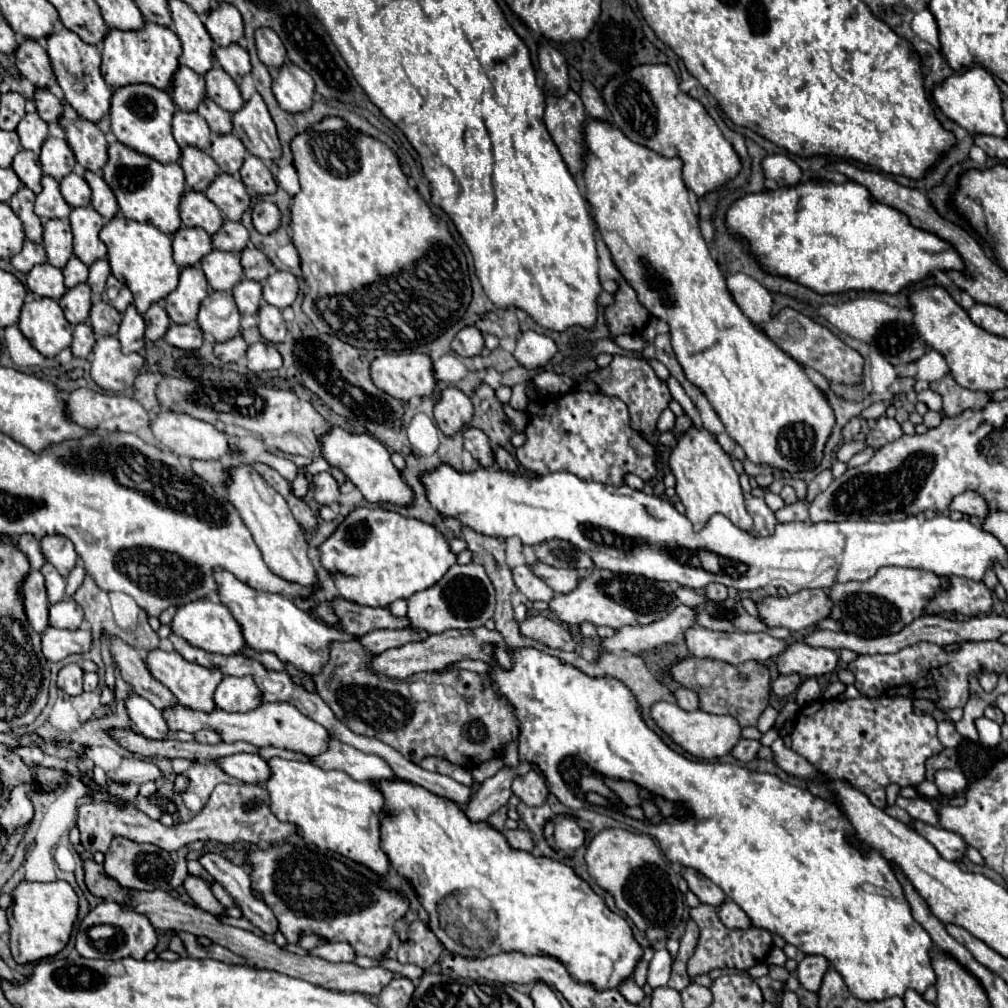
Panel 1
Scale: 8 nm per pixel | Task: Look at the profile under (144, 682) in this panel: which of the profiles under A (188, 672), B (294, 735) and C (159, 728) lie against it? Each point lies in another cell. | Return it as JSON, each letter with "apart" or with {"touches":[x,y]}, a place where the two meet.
{"A":{"touches":[157,679]},"B":{"touches":[169,705]},"C":{"touches":[148,700]}}

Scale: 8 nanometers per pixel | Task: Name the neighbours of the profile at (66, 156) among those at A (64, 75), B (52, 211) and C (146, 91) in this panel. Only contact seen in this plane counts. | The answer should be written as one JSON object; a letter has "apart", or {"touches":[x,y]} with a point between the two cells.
{"A":"apart","B":{"touches":[51,177]},"C":"apart"}

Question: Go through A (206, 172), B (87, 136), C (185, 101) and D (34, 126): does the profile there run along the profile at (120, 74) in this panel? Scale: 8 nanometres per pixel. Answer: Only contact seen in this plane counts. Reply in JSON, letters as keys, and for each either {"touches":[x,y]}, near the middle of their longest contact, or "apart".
{"A":"apart","B":"apart","C":{"touches":[172,77]},"D":"apart"}

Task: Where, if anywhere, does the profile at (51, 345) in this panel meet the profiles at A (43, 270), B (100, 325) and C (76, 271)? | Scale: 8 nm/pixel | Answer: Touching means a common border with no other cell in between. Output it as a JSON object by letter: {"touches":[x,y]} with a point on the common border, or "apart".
{"A":{"touches":[49,297]},"B":"apart","C":"apart"}

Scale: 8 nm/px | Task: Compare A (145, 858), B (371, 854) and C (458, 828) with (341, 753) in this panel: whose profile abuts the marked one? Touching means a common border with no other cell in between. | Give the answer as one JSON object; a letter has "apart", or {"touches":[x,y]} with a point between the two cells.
{"A":"apart","B":{"touches":[340,770]},"C":{"touches":[383,779]}}

